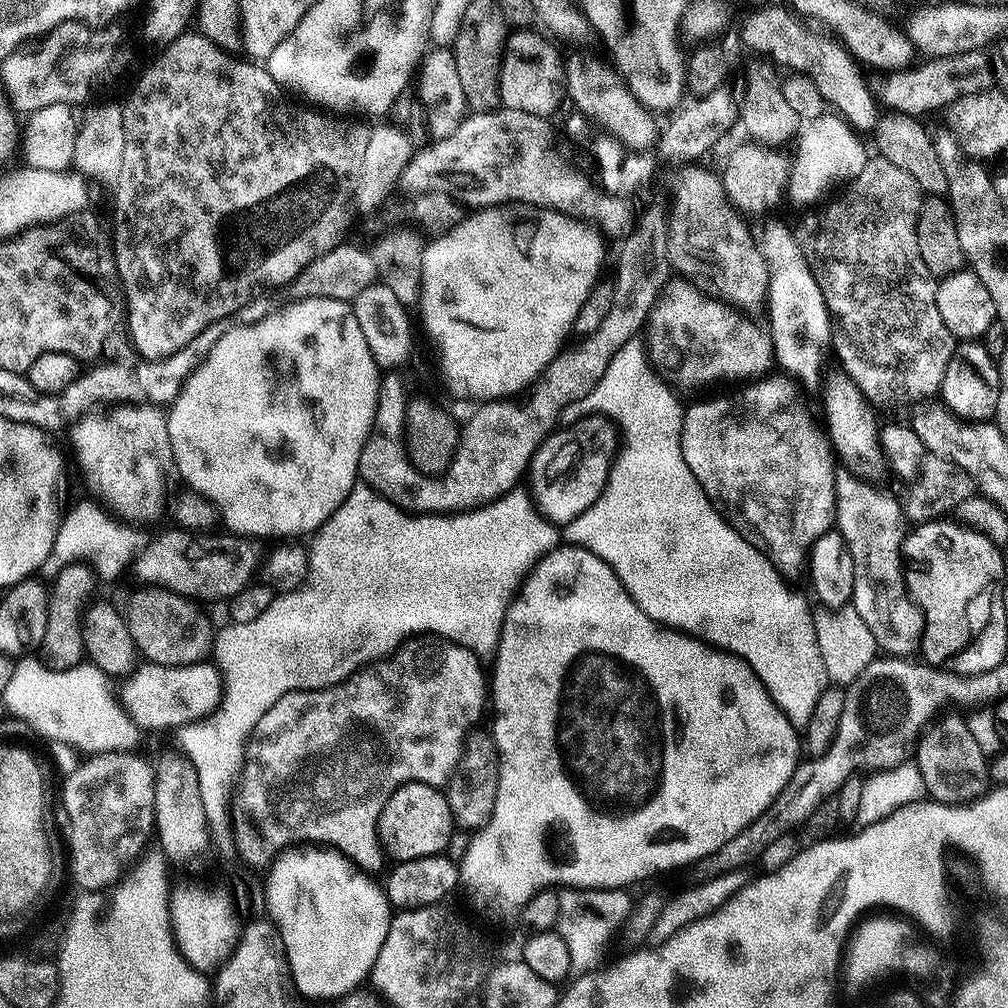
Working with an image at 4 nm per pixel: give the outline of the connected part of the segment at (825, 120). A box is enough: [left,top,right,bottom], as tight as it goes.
[788,114,870,206]

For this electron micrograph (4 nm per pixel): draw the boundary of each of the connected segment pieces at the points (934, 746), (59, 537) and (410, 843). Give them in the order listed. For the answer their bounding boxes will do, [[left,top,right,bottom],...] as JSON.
[[914,714,990,804],[39,498,149,581],[376,783,455,863]]

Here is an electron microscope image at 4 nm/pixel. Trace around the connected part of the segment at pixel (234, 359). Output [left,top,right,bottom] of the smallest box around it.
[167,298,382,538]

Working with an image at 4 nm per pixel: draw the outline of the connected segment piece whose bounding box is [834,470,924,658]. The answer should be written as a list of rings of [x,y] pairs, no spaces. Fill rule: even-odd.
[[[847,470],[836,474],[835,527],[840,530],[854,562],[854,588],[850,606],[870,626],[881,653],[897,658],[911,657],[924,634],[924,614],[912,602],[904,581],[904,537],[906,517],[898,499],[875,488]]]

